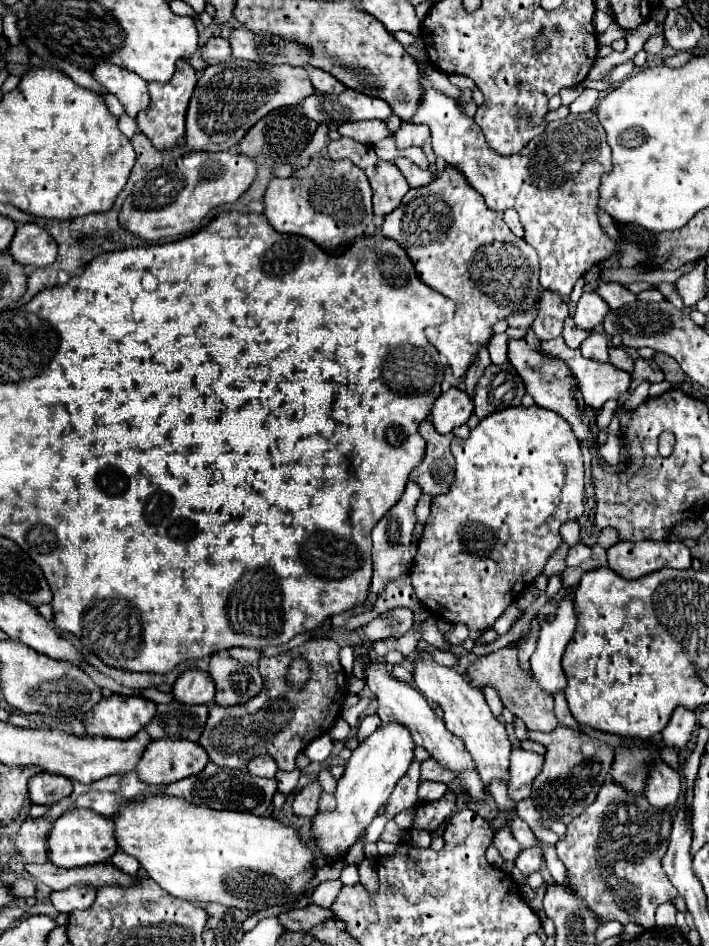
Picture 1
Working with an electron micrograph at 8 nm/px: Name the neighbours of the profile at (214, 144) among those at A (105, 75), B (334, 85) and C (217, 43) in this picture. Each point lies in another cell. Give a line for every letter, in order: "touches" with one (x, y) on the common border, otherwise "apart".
A: apart
B: touches (311, 81)
C: touches (220, 61)

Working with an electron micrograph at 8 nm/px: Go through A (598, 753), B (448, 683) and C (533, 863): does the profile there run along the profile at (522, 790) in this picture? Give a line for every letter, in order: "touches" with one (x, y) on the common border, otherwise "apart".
A: touches (536, 774)
B: touches (508, 766)
C: apart

